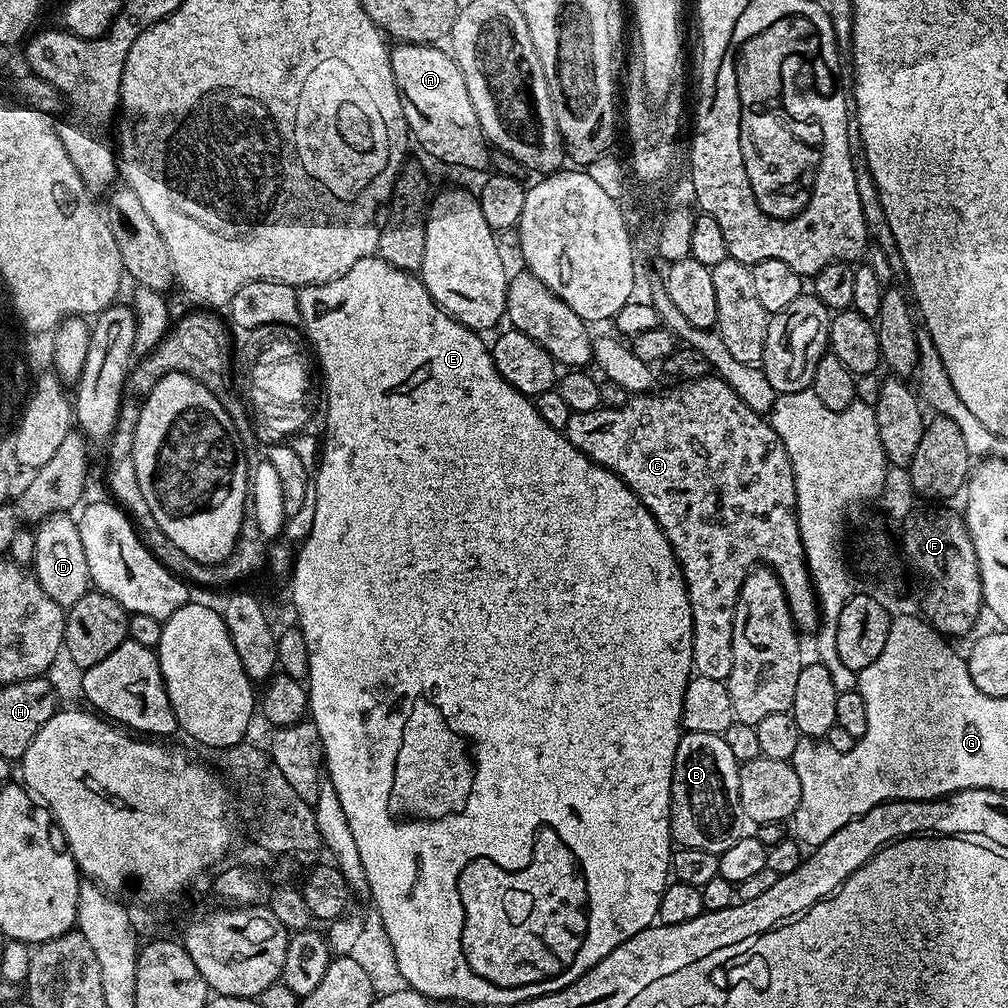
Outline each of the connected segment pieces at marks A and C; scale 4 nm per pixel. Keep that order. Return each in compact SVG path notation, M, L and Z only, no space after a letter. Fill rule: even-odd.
M397 43L391 49L394 82L400 91L400 99L408 130L413 141L420 143L420 148L428 156L441 160L444 164L453 164L456 168L484 168L490 164L490 145L484 138L484 131L474 114L470 102L470 90L466 90L466 78L455 60L442 47L430 44Z
M709 374L697 380L685 380L675 386L677 388L672 388L669 392L662 393L661 396L656 396L655 391L633 395L630 402L620 408L599 407L585 412L574 412L570 422L566 422L564 435L579 452L586 454L594 463L609 468L618 478L622 478L622 482L626 482L626 486L630 486L632 493L648 507L650 514L666 534L676 559L680 561L680 569L688 587L690 610L692 611L692 666L695 675L727 681L732 665L734 610L736 609L742 582L753 568L761 564L778 573L784 587L784 593L788 596L788 605L792 611L792 617L801 633L815 633L821 621L820 602L816 598L815 588L812 587L812 575L808 572L808 561L804 559L804 547L802 546L800 527L796 517L794 470L790 458L786 454L786 446L782 446L782 438L778 438L778 434L772 429L771 423L761 413L750 410L750 406L746 406L746 402L742 402L742 398L738 398L738 394L734 394L731 386L715 374Z

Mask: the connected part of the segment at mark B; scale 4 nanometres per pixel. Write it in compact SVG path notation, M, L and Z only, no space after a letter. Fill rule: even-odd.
M693 732L681 735L672 771L672 838L679 847L710 850L719 854L730 850L730 846L745 835L746 817L738 798L739 773L740 765L736 763L734 754L730 754L730 746L726 746L723 735Z

